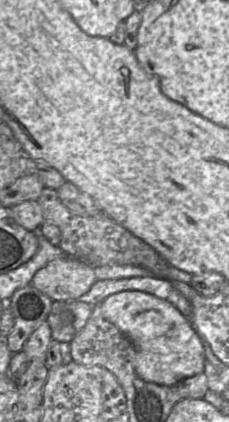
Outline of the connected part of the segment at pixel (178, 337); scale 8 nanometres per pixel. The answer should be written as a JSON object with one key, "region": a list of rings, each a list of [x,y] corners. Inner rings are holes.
{"region":[[[122,291],[105,298],[99,308],[104,319],[132,342],[134,369],[142,380],[171,386],[203,372],[204,342],[190,320],[167,300],[142,291]]]}

